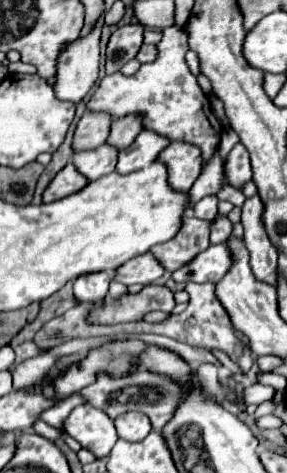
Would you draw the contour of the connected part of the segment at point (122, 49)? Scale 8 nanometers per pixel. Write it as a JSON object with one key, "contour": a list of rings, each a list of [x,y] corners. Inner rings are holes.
{"contour":[[[121,25],[113,31],[107,43],[107,73],[117,73],[125,63],[135,59],[139,47],[143,45],[143,27],[141,25]]]}

